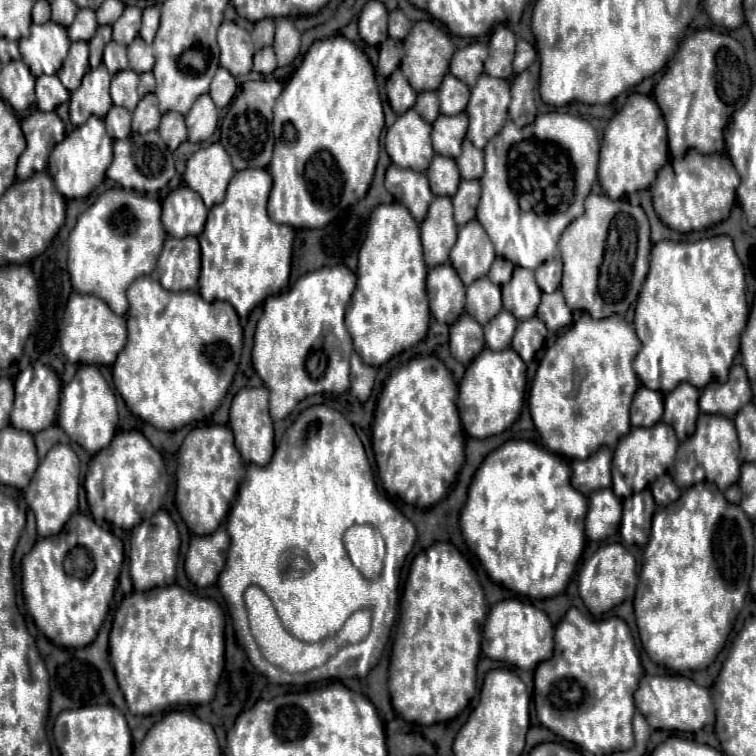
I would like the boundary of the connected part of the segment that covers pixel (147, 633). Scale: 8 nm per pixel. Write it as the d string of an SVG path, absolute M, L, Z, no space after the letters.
M178 585L152 589L150 593L142 595L132 595L126 605L122 601L110 631L110 661L114 665L116 679L130 713L152 715L172 705L210 703L216 693L218 677L221 677L224 670L224 625L224 611L214 599L199 597Z

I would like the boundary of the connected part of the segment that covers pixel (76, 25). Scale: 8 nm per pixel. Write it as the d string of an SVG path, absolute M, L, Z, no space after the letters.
M78 9L76 21L68 27L68 37L70 41L90 41L96 29L96 13L92 9Z

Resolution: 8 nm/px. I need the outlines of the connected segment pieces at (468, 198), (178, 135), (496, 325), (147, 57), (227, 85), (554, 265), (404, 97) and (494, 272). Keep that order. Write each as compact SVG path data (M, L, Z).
M460 181L456 195L452 197L454 205L454 221L458 227L466 225L476 217L476 205L480 199L480 183L478 181Z
M164 113L158 133L160 133L160 137L164 137L164 143L168 145L168 149L174 151L180 143L186 141L184 117L180 113Z
M500 311L488 325L484 325L484 337L486 337L486 347L494 351L508 349L514 337L516 329L516 319L508 311Z
M136 37L132 41L132 45L128 45L128 61L130 61L130 69L136 73L152 71L154 51L148 43L144 43L140 37Z
M220 67L220 69L216 71L212 83L210 83L210 97L212 97L212 101L216 103L216 107L222 109L222 107L230 105L230 101L232 101L234 95L236 95L236 91L238 91L236 79L228 73L228 69Z
M560 259L544 261L544 263L536 269L536 283L540 285L540 289L542 289L544 293L554 293L554 291L560 287L560 277L562 277Z
M396 69L396 73L392 73L392 77L388 77L388 81L386 81L386 93L388 93L388 101L390 101L392 109L398 115L406 113L416 103L416 91L408 85L408 81L400 73L400 69Z
M496 257L496 261L492 263L492 269L488 273L488 279L496 281L496 285L504 285L504 283L510 281L512 273L514 273L514 265L508 259Z

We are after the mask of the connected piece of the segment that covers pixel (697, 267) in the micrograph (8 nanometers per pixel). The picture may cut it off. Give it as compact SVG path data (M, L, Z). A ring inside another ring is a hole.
M708 237L694 243L660 241L654 245L650 253L650 273L638 295L634 317L634 329L642 341L642 349L634 359L634 371L640 383L648 389L670 393L684 381L698 389L708 385L708 381L726 381L728 369L740 349L740 333L748 321L744 289L744 269L730 237Z

